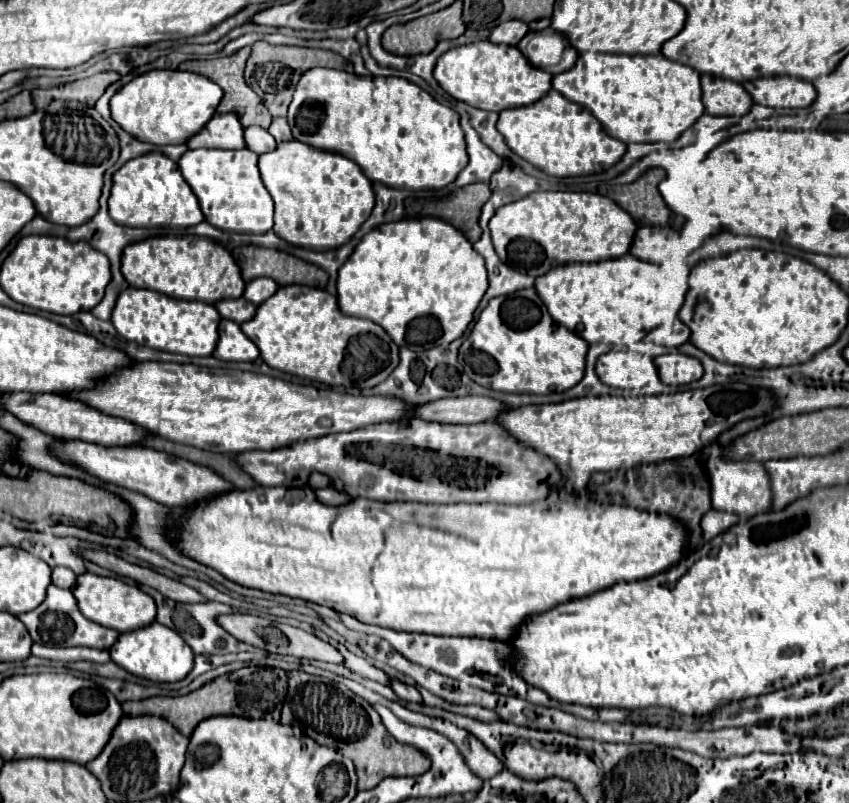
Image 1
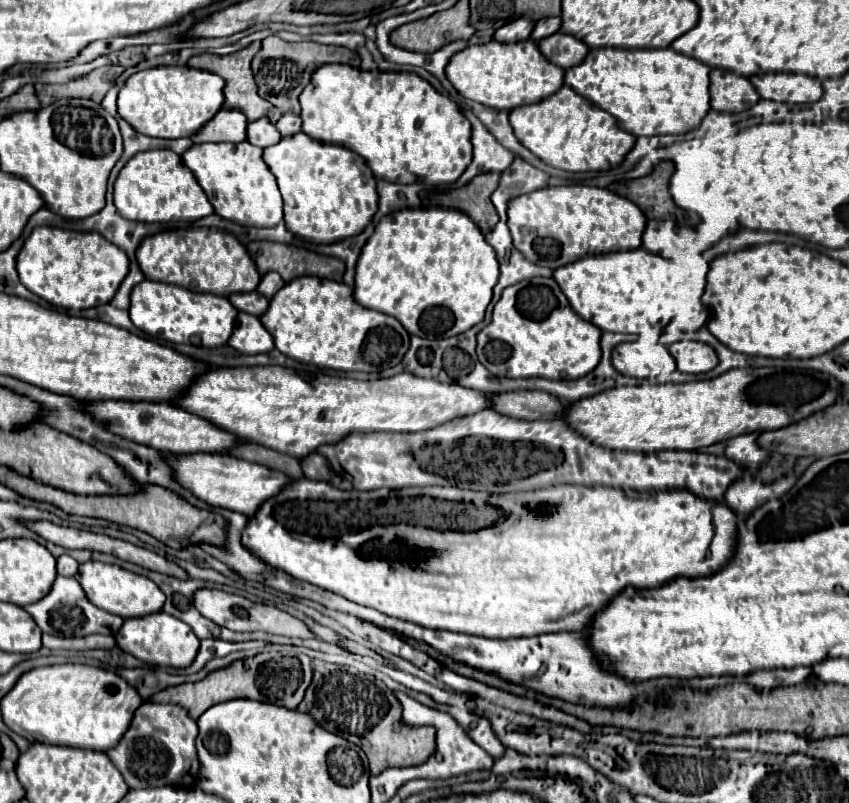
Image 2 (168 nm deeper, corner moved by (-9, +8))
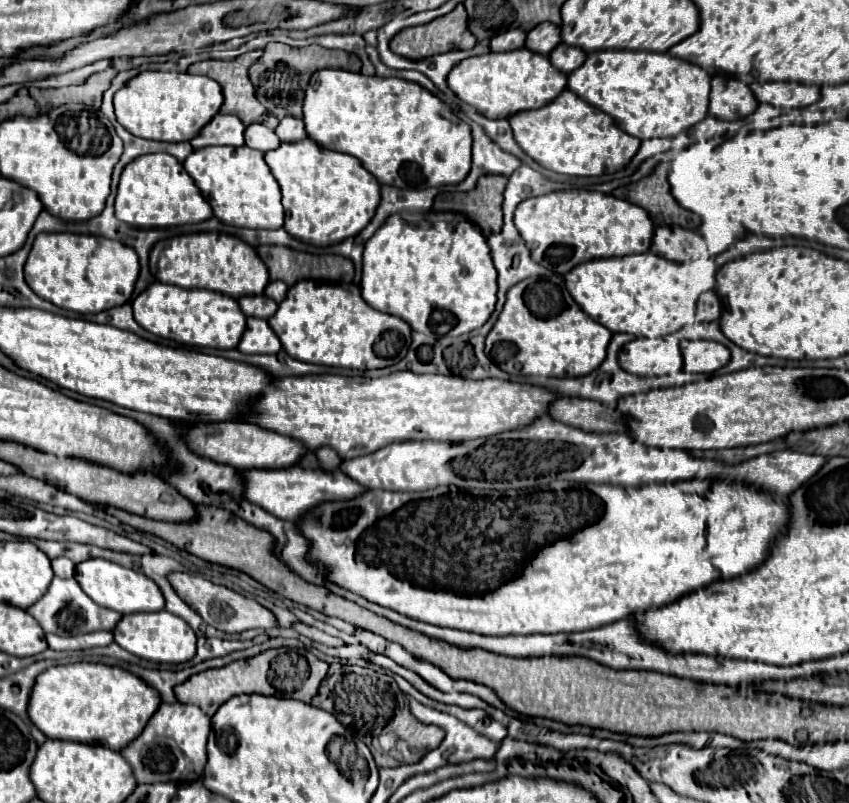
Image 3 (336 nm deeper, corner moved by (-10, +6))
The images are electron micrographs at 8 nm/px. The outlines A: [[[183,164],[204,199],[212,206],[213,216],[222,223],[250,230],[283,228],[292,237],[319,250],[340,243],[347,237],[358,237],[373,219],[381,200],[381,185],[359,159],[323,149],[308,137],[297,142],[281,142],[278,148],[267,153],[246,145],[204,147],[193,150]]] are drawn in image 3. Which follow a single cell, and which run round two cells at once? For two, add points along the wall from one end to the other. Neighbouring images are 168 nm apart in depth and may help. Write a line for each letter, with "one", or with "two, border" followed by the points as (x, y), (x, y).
A: two, border (265, 153), (263, 158), (280, 188), (280, 201), (284, 215), (283, 227)

